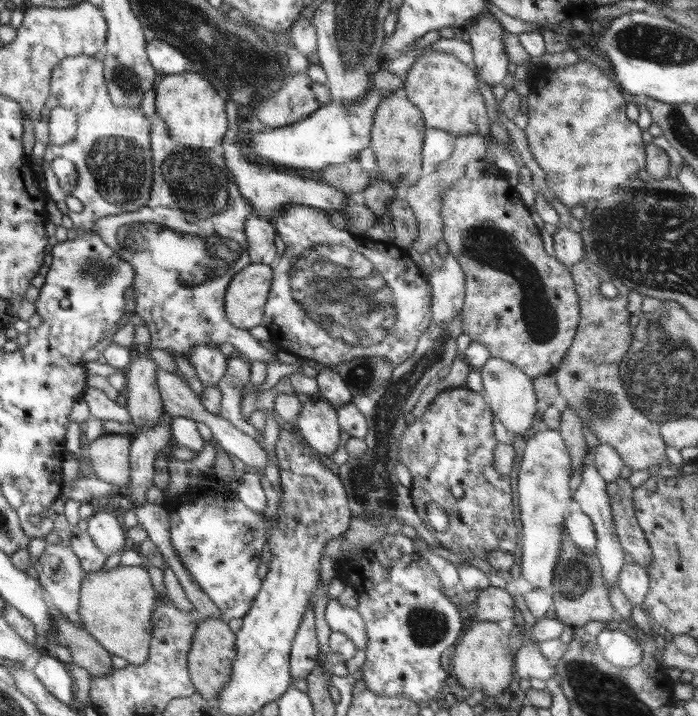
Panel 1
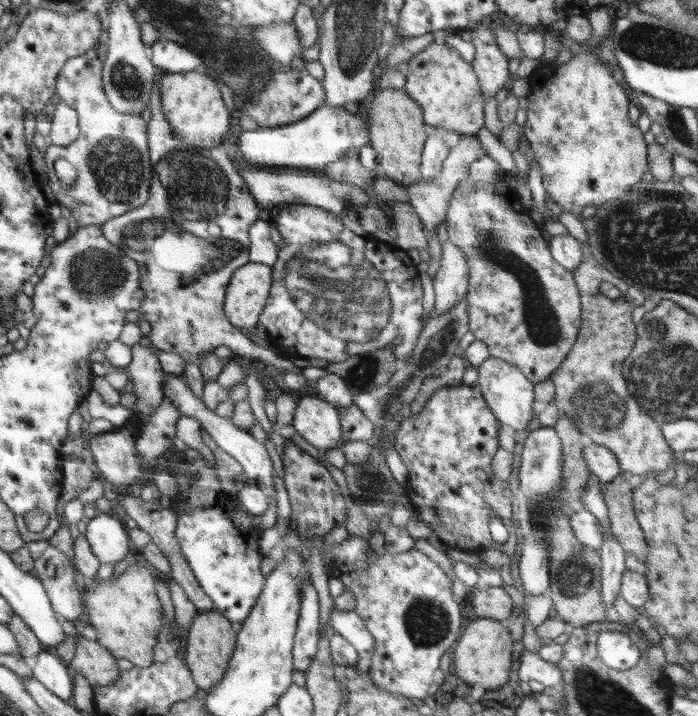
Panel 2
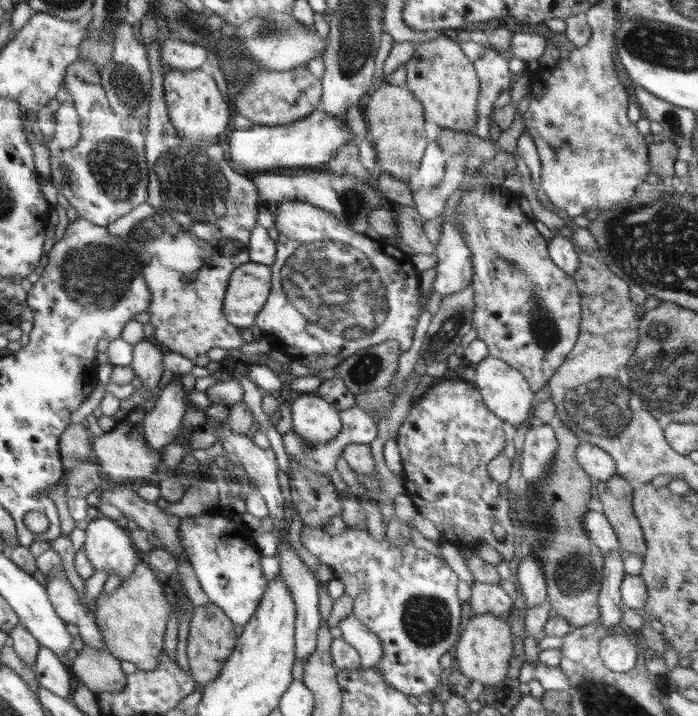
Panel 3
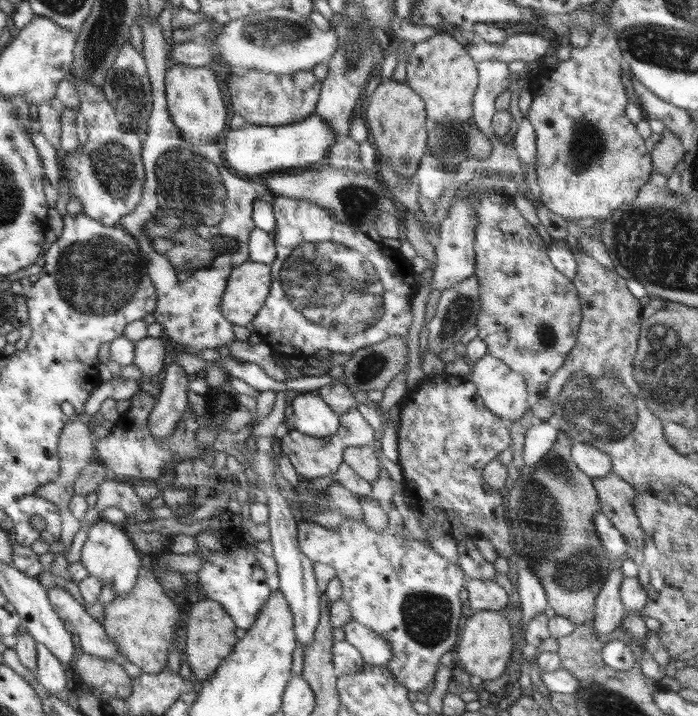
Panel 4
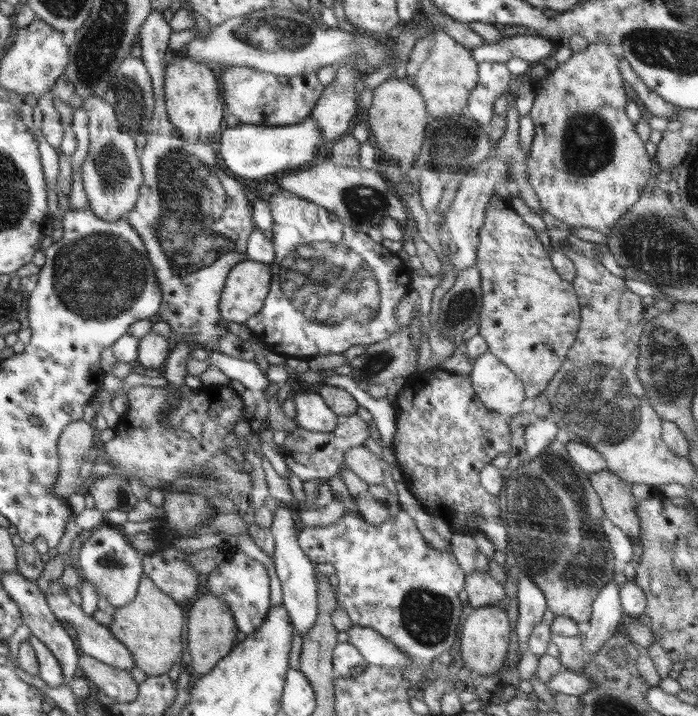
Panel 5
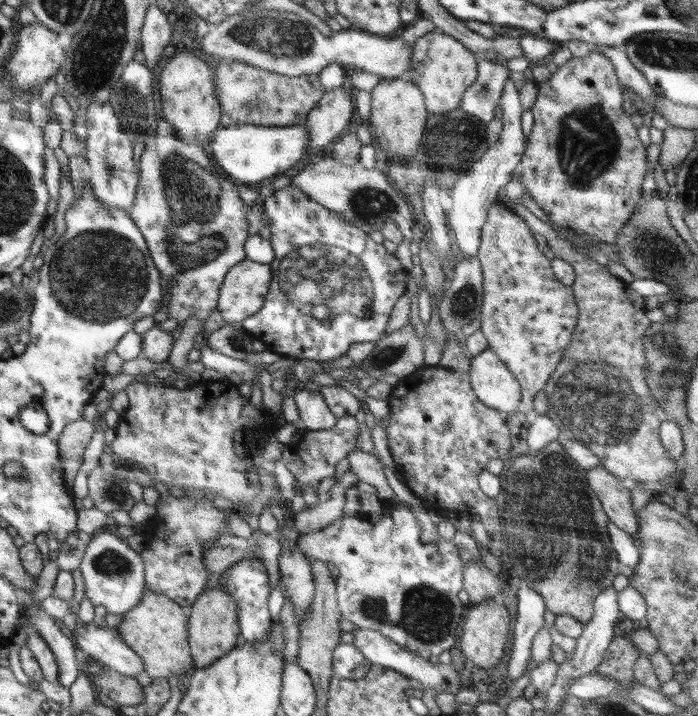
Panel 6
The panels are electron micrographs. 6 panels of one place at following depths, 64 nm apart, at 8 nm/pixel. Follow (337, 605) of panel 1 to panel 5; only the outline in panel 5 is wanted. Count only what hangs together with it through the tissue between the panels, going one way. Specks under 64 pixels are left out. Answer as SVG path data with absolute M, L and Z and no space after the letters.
M352 625L347 630L349 643L355 646L368 664L376 666L395 666L402 670L413 667L414 661L402 653L384 635L365 626Z

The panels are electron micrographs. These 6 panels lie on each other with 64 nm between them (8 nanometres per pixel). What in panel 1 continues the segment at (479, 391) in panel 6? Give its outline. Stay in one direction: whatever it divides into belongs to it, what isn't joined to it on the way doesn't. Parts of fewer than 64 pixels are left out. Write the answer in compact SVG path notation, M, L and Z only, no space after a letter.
M490 357L480 369L484 393L491 412L496 421L502 423L512 435L524 435L533 428L534 416L536 416L536 394L533 388L533 380L528 378L524 371L513 366L511 362L501 358Z

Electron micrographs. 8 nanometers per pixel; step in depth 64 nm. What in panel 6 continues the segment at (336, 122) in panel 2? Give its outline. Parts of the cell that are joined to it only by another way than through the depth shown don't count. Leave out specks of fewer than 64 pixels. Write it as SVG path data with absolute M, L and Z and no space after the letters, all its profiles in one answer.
M304 123L281 127L232 124L216 129L209 145L212 151L210 156L228 178L237 181L239 185L252 184L258 187L303 160L307 154L308 143L309 134Z

